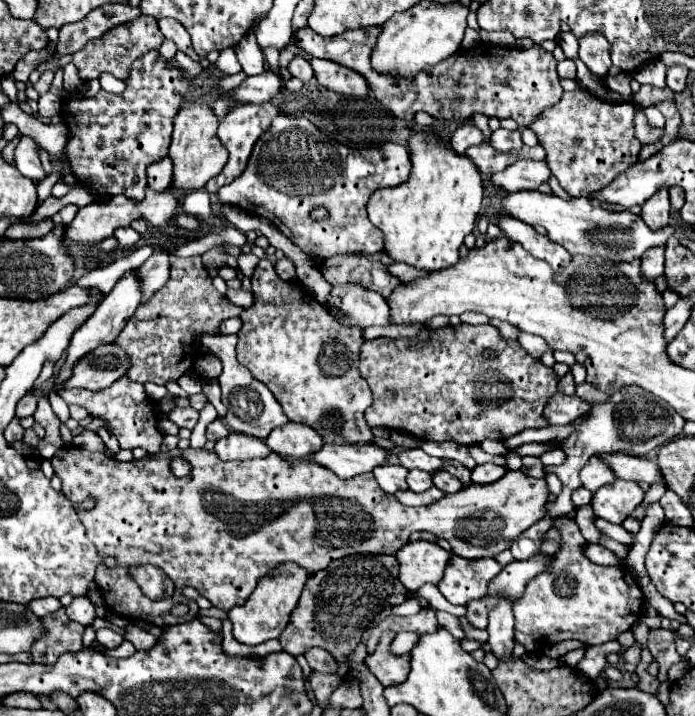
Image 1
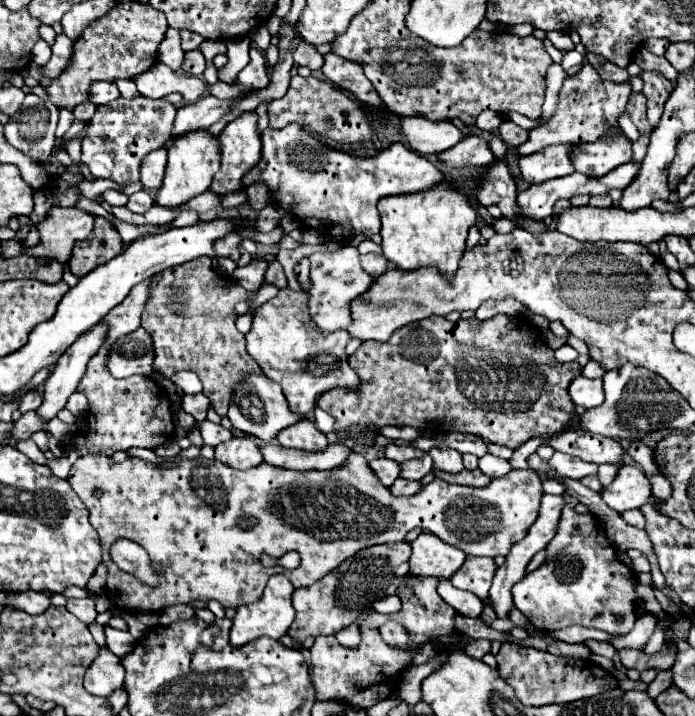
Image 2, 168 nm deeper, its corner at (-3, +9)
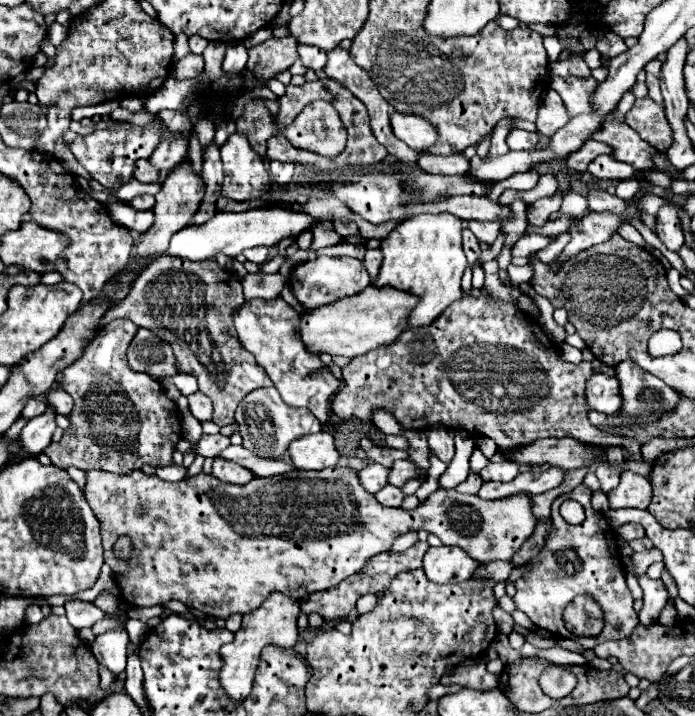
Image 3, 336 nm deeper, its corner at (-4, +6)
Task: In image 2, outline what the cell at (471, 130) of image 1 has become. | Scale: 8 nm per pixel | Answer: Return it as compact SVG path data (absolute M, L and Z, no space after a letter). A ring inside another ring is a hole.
M405 117L401 121L409 147L421 155L443 153L465 137L451 121L429 121L425 117Z

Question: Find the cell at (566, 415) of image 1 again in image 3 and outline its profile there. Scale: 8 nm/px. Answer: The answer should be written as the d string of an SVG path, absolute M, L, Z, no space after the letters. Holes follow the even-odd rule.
M594 374L588 384L586 384L586 398L588 406L604 412L604 414L616 414L620 410L620 382L616 378L604 376L604 374Z

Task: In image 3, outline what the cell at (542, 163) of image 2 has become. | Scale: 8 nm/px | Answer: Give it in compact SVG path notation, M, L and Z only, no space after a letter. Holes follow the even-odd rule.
M588 140L578 152L574 152L574 154L570 154L568 158L566 158L566 168L570 170L570 172L586 172L586 168L588 168L588 164L596 158L596 156L600 156L600 154L614 154L612 152L612 148L608 148L608 144L604 144L604 142L596 142L596 140Z

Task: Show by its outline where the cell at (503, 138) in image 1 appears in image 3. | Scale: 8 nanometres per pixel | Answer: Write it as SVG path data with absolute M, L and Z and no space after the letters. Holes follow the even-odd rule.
M514 128L506 138L510 150L534 150L538 140L540 140L538 132L526 132L526 130L518 130L518 128Z

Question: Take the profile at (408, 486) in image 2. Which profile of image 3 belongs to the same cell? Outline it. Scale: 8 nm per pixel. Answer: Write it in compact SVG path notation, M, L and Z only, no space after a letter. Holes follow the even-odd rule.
M386 484L380 492L374 494L374 498L376 498L380 504L386 504L386 506L394 506L394 508L396 508L396 506L402 504L404 494L402 494L400 488L396 488L396 486L392 486L392 484Z

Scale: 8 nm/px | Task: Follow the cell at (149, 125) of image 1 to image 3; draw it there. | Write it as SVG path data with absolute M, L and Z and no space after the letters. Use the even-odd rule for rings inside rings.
M154 120L146 128L126 122L114 130L94 130L86 138L76 138L70 144L70 150L76 156L76 160L86 168L90 178L100 182L104 188L116 190L132 178L132 168L134 168L136 160L148 158L154 152L156 144L160 142L160 136L162 136L162 122L160 120Z

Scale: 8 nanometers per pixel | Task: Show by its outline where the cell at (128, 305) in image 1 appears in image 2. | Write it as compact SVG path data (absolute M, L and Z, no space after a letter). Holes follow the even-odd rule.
M99 321L95 329L87 329L87 333L79 337L79 341L75 341L75 345L71 345L71 349L67 349L67 353L63 353L63 357L57 361L53 373L45 381L43 403L37 409L37 413L45 421L53 419L65 407L69 395L77 389L81 377L85 375L85 367L89 359L103 345L107 337L107 329L109 325L105 321Z

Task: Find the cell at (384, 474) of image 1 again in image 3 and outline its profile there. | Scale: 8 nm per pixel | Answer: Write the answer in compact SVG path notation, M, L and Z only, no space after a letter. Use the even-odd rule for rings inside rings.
M372 462L358 472L358 478L360 478L364 490L368 490L370 494L376 494L378 490L382 490L388 484L388 472L390 472L390 468L384 468L384 466Z

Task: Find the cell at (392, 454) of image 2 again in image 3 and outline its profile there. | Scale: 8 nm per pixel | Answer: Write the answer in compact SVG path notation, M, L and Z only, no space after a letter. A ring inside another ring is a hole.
M362 438L362 450L366 452L366 456L372 460L372 462L378 462L386 468L390 468L396 460L402 460L402 458L408 458L408 452L406 450L392 450L388 446L376 446L370 438Z

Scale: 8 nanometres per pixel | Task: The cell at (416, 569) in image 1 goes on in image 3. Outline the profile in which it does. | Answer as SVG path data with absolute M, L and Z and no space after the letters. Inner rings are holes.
M456 546L430 548L424 558L424 572L428 580L436 584L466 582L472 578L478 566L480 562L472 560L462 548Z

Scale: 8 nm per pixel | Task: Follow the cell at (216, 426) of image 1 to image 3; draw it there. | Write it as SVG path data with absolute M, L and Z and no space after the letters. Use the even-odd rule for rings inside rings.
M202 434L200 442L198 442L198 454L204 458L212 458L212 456L218 456L228 446L230 446L230 438L222 436L222 434L214 434L214 436Z

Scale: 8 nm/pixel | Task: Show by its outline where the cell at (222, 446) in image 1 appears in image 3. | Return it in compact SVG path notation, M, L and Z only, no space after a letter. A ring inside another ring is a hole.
M220 458L214 460L212 476L216 476L216 478L222 480L222 482L238 484L238 486L248 484L248 482L254 478L254 474L252 474L250 470L238 466L238 464L234 464L234 462L228 462L228 460L220 460Z

